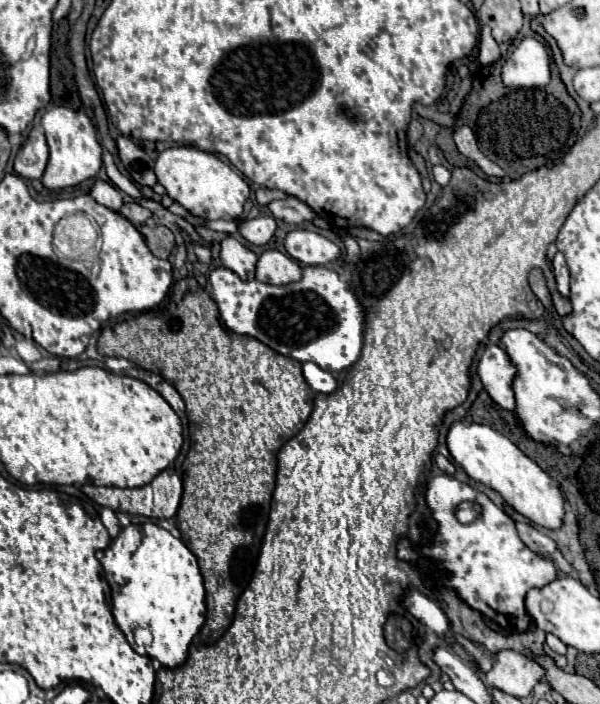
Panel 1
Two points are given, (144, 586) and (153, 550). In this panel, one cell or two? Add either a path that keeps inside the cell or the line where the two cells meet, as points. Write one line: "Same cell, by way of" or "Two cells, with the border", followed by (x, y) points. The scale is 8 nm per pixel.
Same cell, by way of (139, 585)

